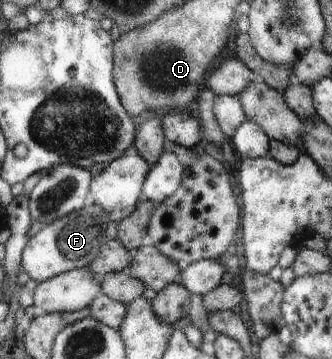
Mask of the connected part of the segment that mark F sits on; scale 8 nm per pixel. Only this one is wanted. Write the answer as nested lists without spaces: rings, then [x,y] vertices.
[[[92,204],[44,225],[27,241],[21,256],[21,271],[24,271],[29,279],[40,283],[75,269],[88,268],[99,254],[102,245],[109,240],[106,234],[109,222],[111,220],[106,210]]]

